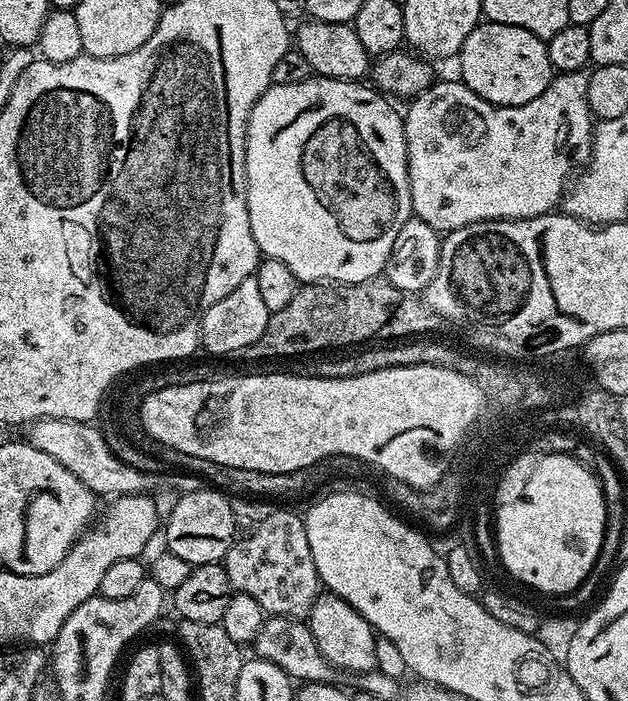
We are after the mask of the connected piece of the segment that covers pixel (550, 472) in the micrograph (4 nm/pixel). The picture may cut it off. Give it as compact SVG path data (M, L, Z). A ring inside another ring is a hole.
M570 454L566 458L542 458L531 465L532 473L524 484L520 497L509 499L502 517L502 538L498 542L499 563L508 564L508 572L516 580L524 580L528 588L541 588L563 597L569 594L592 575L592 567L602 546L606 526L606 506L591 467L582 465Z

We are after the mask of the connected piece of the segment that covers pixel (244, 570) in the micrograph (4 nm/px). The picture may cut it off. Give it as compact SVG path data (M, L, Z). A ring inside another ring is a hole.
M272 512L256 524L256 529L249 536L241 535L232 541L230 550L223 558L223 566L230 578L233 589L250 594L258 606L268 616L287 616L304 618L314 606L317 596L321 595L320 575L314 566L314 554L310 554L310 538L306 538L306 526L303 515L295 516L292 512Z

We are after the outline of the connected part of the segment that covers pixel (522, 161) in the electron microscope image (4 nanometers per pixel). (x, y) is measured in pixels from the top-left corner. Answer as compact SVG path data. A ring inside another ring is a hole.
M562 72L553 75L551 82L530 102L522 106L502 106L492 104L489 100L483 100L474 90L470 90L459 79L444 80L433 83L432 87L421 92L411 101L408 112L403 113L404 133L406 134L406 146L408 147L408 173L410 174L410 198L412 199L412 214L415 219L426 222L434 231L447 234L458 230L467 224L473 224L479 220L525 220L530 216L541 216L553 211L561 203L569 183L572 172L572 160L576 164L583 165L592 154L592 138L594 135L594 120L588 110L588 72Z

